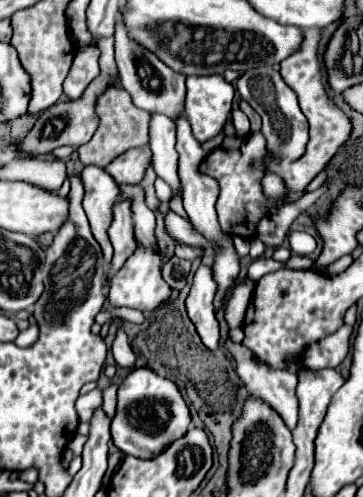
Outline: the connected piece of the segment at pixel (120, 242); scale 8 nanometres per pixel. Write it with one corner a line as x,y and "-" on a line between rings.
118,198
112,212
114,214
112,214
112,224
110,224
108,236
114,246
114,258
112,258
112,266
108,272
108,280
112,280
116,268
122,268
122,264
126,262
126,256
130,256
130,252
134,252
134,248
136,248
130,200

